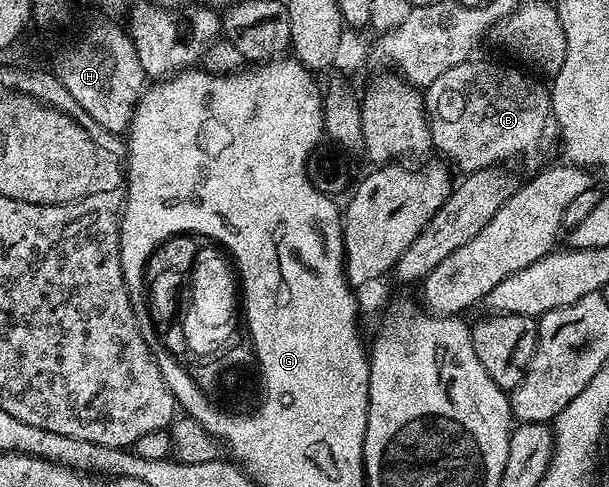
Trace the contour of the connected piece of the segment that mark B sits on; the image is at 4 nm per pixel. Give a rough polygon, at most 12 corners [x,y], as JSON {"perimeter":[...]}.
{"perimeter":[[468,58],[425,89],[431,146],[460,173],[539,144],[546,83]]}

